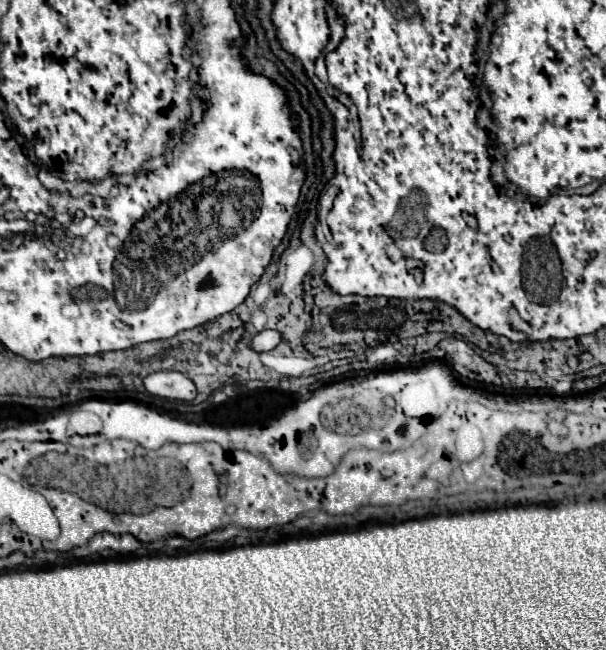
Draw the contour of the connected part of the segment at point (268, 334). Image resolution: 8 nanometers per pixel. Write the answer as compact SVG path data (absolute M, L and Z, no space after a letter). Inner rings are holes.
M262 331L254 337L254 349L256 351L268 351L268 349L274 349L276 345L280 343L280 333L278 331Z

